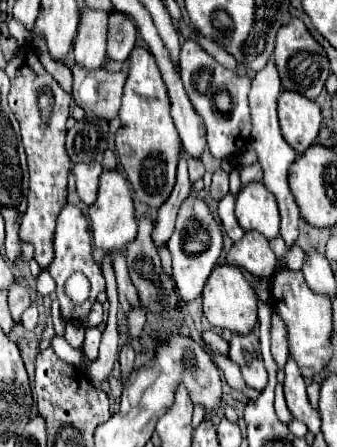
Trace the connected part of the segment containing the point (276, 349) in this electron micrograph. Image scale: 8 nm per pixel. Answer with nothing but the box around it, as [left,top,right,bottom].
[271,310,289,368]

